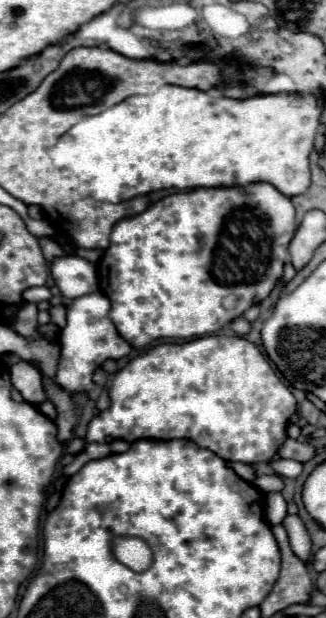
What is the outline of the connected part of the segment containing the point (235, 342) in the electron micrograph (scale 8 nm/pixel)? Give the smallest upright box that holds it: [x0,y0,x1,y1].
[85,336,297,464]

